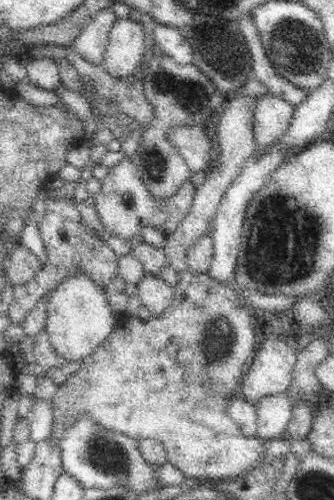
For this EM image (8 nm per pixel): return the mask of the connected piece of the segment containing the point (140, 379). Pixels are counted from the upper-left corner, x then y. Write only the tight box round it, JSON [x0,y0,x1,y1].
[50,270,264,481]

